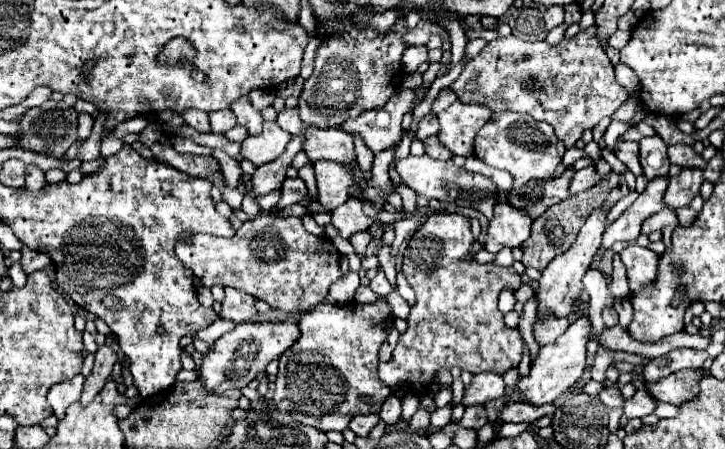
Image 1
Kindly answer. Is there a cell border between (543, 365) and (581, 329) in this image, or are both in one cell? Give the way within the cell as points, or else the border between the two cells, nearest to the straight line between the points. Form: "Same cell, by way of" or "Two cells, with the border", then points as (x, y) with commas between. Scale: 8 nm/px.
Same cell, by way of (570, 356)

